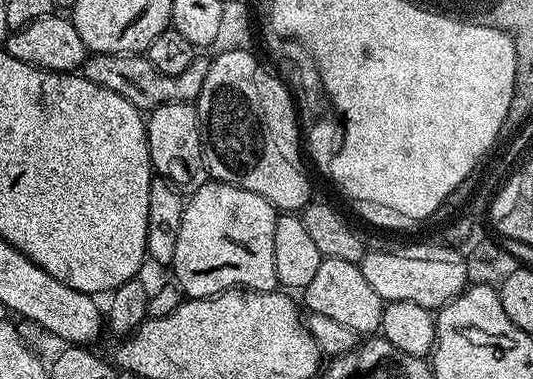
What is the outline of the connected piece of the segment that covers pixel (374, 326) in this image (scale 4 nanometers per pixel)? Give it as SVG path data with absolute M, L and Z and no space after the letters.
M327 260L320 262L312 282L304 289L306 304L313 314L324 314L324 318L332 318L348 326L348 330L359 334L374 334L382 327L382 309L384 301L376 290L365 280L361 267L343 260Z

